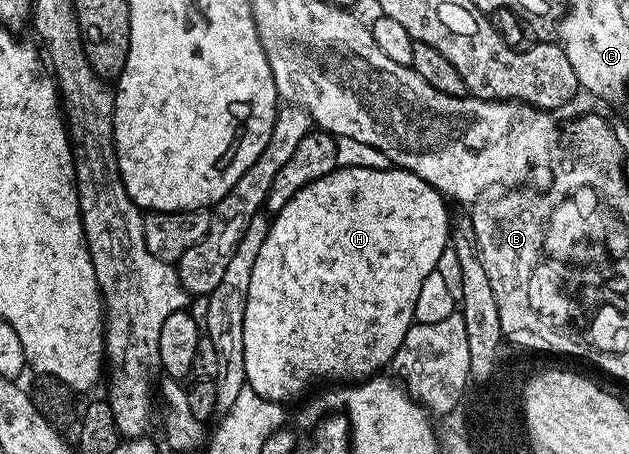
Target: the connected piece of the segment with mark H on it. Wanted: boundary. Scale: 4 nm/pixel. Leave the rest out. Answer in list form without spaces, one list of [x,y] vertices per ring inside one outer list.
[[[340,167],[327,176],[299,188],[291,200],[280,210],[269,223],[267,240],[255,256],[255,268],[251,268],[251,284],[247,288],[247,304],[243,312],[243,368],[248,389],[254,394],[263,396],[269,402],[286,404],[297,398],[312,382],[321,382],[326,378],[329,384],[357,384],[366,378],[372,378],[392,363],[403,336],[415,324],[415,299],[419,288],[427,276],[437,269],[439,256],[449,246],[449,223],[451,210],[448,210],[446,199],[431,184],[427,184],[410,170],[400,168]]]

